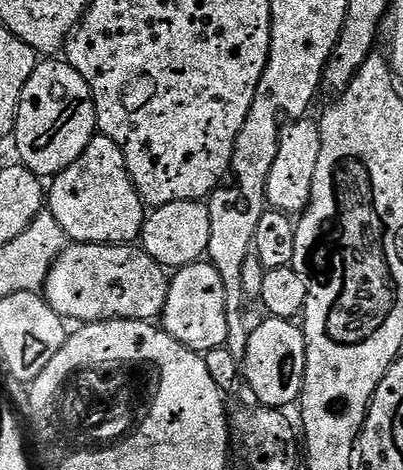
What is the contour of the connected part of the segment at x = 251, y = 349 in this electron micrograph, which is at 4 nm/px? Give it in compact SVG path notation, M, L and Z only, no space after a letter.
M267 316L266 321L255 324L250 331L250 338L246 344L246 381L254 392L259 406L281 410L282 405L290 405L302 396L302 380L306 377L306 334L301 328L294 326L293 320L284 317Z

